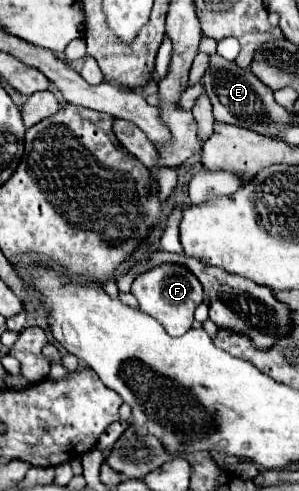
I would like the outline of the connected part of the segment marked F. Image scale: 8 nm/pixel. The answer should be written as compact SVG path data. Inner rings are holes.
M164 264L154 266L152 270L140 274L132 282L132 294L136 296L140 310L152 318L156 318L170 336L182 336L192 328L194 308L202 302L202 286L194 278L192 272L184 270L184 266Z

